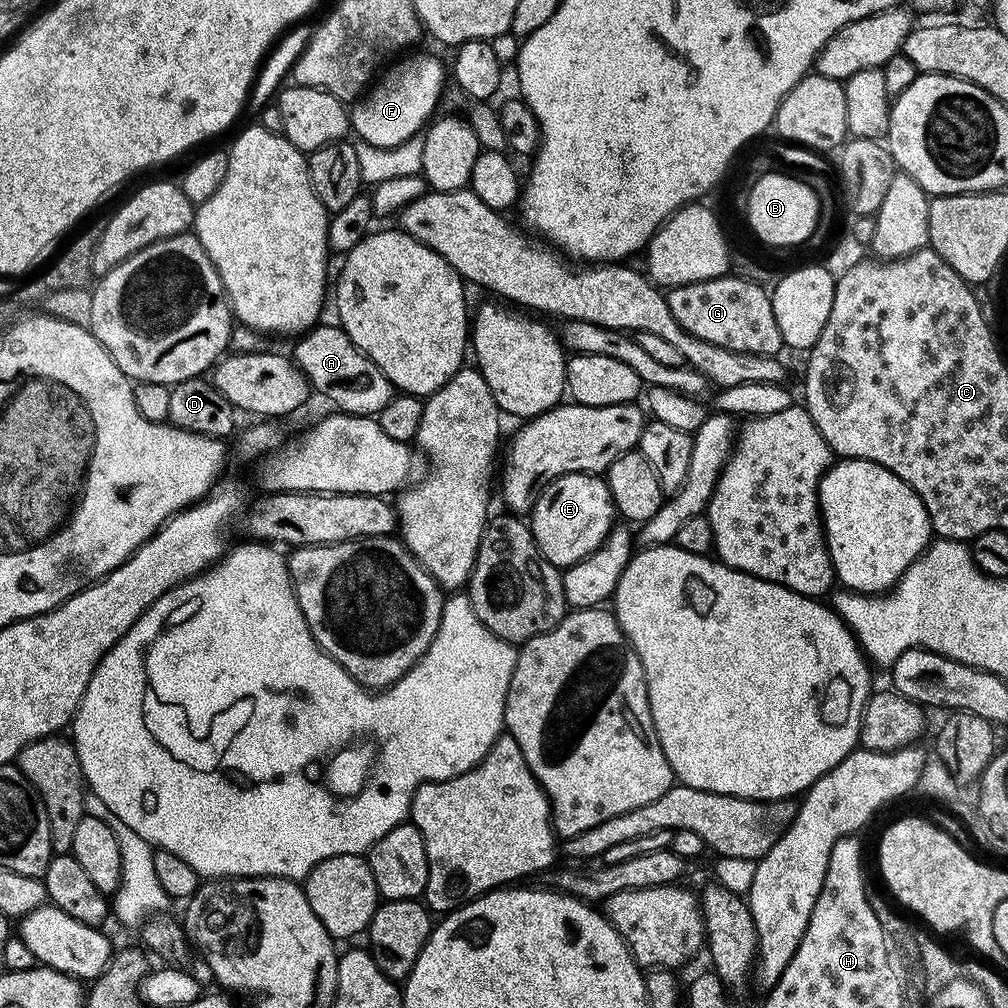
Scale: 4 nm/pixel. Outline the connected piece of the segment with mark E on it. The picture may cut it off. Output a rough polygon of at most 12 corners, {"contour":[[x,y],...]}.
{"contour":[[567,472],[530,513],[540,553],[563,570],[614,527],[607,479]]}

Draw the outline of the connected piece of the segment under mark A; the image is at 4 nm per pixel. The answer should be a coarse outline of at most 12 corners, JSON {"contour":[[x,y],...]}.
{"contour":[[335,323],[294,362],[341,412],[375,417],[394,389]]}

